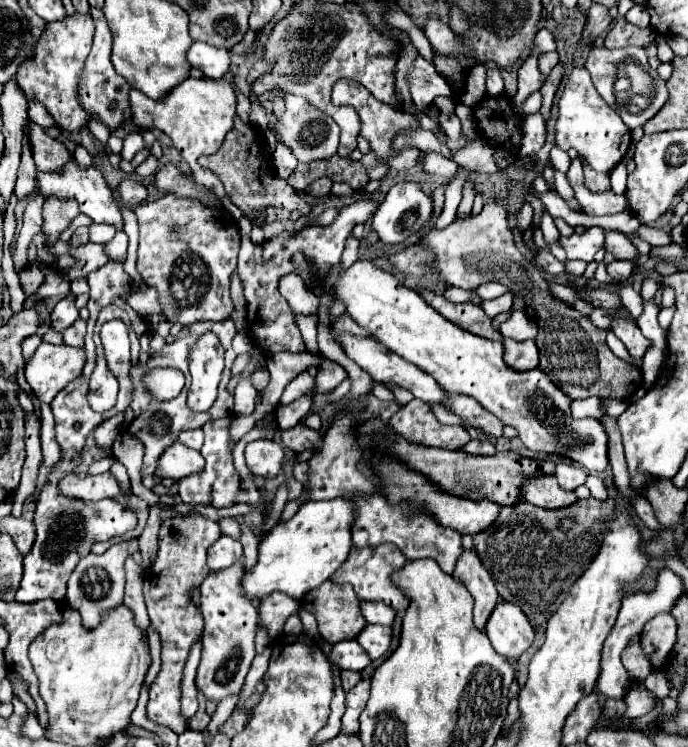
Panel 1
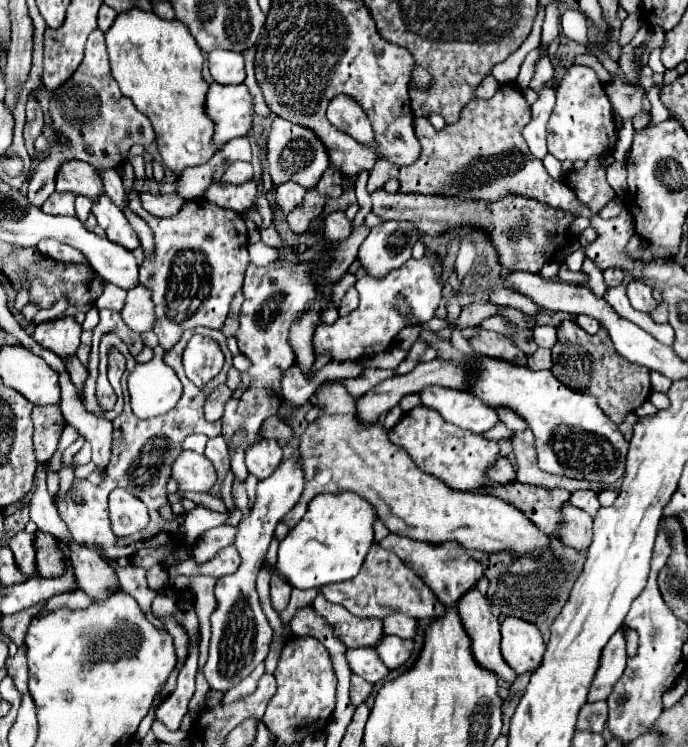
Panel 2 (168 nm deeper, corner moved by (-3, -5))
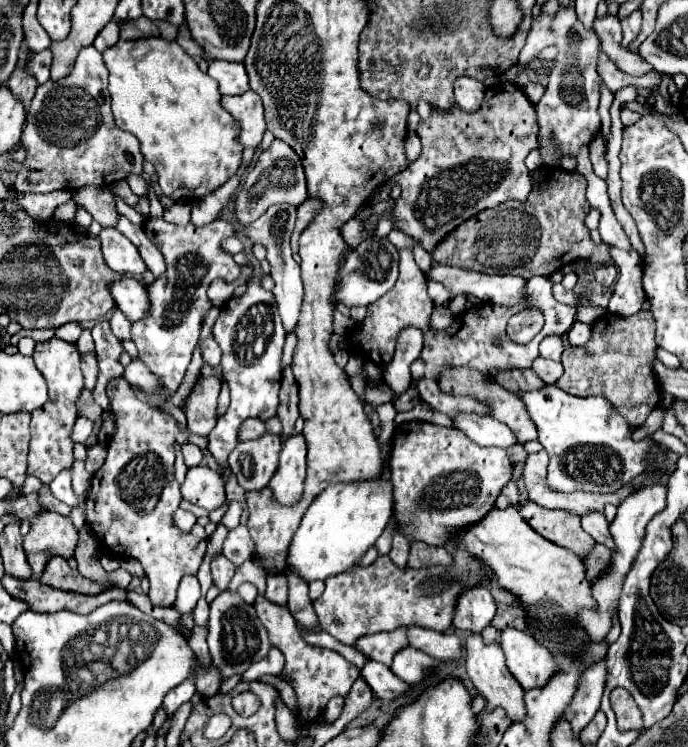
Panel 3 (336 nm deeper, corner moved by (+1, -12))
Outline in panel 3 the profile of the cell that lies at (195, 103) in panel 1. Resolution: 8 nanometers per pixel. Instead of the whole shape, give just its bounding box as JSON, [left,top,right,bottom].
[223,90,267,148]

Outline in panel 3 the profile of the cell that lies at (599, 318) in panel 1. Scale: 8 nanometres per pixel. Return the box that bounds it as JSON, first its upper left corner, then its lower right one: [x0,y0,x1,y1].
[569,322,591,346]

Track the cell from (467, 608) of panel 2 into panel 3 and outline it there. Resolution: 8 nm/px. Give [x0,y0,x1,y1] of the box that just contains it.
[465,634,527,722]

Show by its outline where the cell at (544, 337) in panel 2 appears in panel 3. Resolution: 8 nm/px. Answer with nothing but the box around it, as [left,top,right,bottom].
[541,336,563,362]

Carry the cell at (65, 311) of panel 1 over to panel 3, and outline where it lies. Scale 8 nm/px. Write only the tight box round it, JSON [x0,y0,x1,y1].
[27,338,83,484]

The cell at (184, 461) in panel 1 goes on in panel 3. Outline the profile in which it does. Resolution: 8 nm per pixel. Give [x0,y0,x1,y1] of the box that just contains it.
[181,466,225,510]

